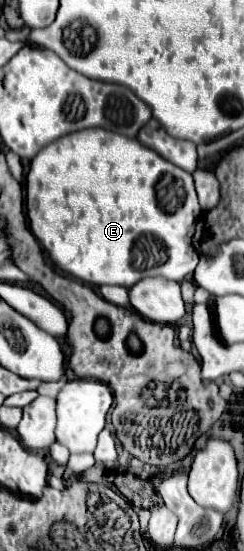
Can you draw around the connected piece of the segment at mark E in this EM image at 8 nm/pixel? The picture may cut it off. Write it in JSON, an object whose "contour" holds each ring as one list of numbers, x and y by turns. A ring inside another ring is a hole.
{"contour":[[77,131,77,135,65,135,65,139,45,147,31,161,27,173,27,217,33,235,61,271,91,285,121,285,129,289,137,281,157,275,183,281,185,275,195,271,199,261,191,241,199,215,197,193,187,171,161,159,161,155,137,139,125,139,125,135,113,135,113,131],[159,243,161,257,163,253,167,255,165,263,159,257]]}

